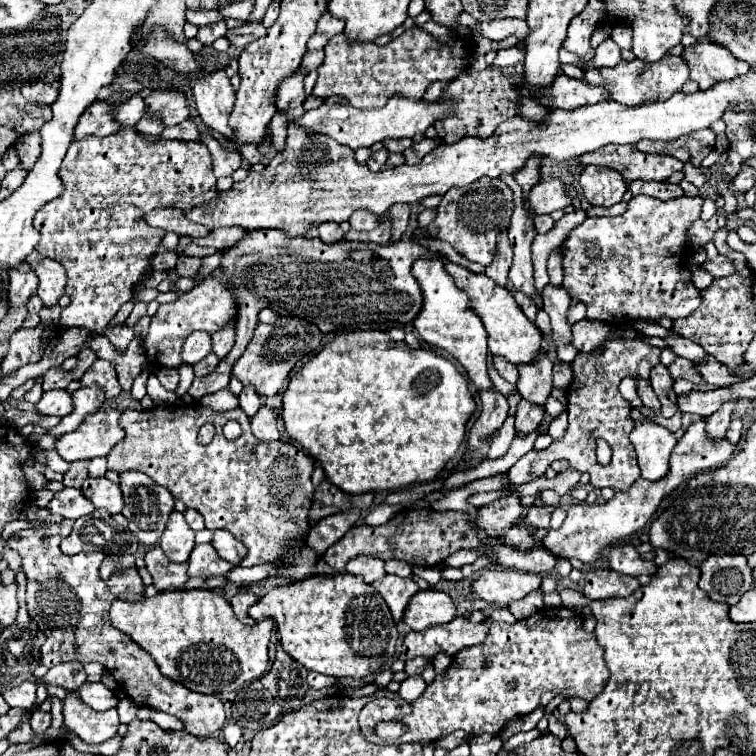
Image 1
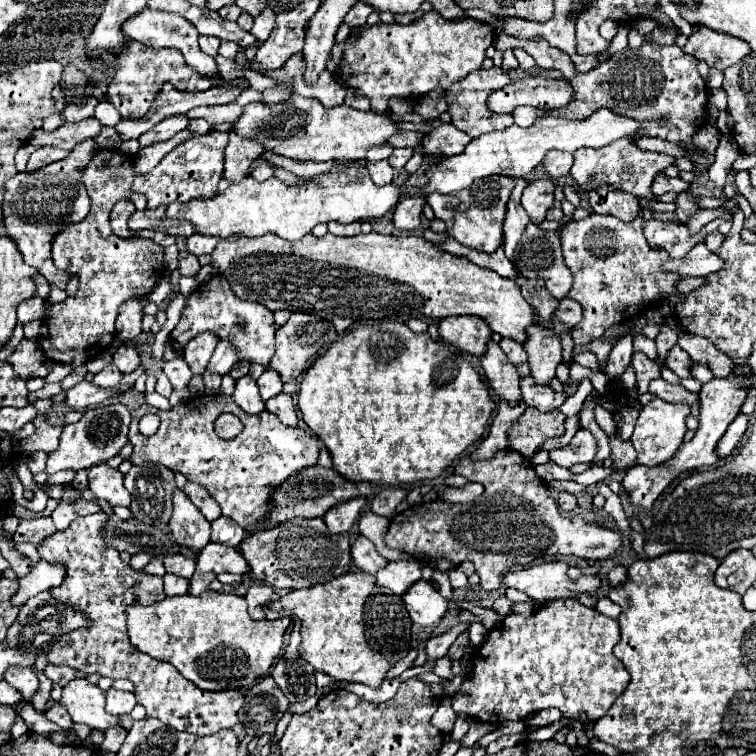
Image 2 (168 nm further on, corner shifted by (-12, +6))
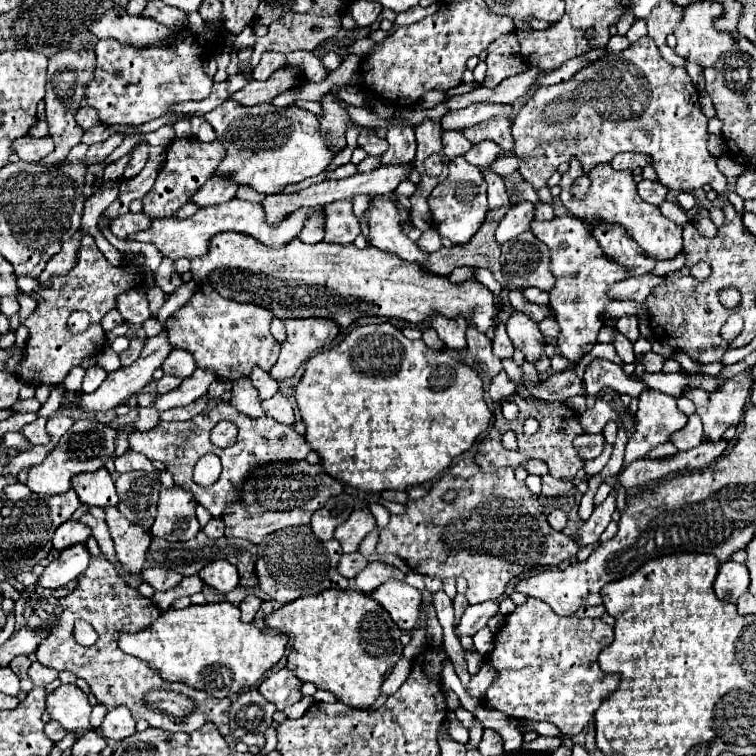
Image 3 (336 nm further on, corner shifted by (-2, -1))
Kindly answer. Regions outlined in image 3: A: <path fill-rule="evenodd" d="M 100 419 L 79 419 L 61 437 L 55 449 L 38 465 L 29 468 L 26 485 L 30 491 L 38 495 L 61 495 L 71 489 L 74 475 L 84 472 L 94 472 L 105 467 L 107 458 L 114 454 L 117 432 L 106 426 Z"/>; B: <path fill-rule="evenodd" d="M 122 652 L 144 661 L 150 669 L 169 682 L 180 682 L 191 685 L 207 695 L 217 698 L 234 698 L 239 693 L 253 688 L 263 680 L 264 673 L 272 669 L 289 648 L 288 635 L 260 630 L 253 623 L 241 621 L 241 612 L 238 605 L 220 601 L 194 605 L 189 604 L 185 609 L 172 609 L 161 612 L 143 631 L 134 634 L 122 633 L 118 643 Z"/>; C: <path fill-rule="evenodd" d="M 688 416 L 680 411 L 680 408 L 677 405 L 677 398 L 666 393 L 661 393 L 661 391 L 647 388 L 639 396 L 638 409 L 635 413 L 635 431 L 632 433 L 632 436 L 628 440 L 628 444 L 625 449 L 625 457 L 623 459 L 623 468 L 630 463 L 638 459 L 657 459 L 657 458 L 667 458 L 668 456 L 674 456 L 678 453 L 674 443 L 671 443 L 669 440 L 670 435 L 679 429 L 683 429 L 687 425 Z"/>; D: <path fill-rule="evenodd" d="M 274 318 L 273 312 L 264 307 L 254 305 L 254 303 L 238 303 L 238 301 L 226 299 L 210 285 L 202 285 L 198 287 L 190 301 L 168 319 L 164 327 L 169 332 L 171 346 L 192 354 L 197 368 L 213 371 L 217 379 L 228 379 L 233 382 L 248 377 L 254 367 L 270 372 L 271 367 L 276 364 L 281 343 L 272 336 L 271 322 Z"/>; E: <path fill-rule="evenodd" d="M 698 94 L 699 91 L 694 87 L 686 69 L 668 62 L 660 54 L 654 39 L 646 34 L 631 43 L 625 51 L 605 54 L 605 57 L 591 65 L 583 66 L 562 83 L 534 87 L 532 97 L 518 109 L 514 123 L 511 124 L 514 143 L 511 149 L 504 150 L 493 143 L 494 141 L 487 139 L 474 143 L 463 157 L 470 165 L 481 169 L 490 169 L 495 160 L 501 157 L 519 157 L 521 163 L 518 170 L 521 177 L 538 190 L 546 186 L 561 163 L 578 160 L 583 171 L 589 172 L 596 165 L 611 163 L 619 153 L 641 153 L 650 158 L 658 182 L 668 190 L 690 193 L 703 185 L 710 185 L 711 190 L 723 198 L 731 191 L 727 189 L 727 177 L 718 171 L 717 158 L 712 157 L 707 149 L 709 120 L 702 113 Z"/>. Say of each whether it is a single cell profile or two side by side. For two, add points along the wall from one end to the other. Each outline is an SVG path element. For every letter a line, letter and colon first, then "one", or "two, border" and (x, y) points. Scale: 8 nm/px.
A: one
B: one
C: two, border (669, 440), (657, 444), (642, 457)
D: one
E: one

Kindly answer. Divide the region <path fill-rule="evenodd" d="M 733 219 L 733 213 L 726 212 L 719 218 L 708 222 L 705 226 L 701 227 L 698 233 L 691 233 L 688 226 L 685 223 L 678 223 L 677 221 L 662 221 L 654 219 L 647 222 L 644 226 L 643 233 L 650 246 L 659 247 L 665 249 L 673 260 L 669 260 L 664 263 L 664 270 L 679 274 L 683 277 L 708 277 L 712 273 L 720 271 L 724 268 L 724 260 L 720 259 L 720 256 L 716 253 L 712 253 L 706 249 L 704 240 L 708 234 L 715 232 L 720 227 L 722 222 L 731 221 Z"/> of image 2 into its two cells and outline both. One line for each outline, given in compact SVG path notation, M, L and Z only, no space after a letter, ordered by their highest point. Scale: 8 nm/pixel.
M726 212L719 218L701 227L698 233L691 233L685 223L654 219L647 222L643 233L650 246L665 249L672 259L684 258L698 243L703 242L711 232L715 232L722 222L731 221L733 213Z
M703 242L698 243L684 258L669 260L664 263L664 270L683 277L708 277L724 268L724 260L716 253L706 249Z

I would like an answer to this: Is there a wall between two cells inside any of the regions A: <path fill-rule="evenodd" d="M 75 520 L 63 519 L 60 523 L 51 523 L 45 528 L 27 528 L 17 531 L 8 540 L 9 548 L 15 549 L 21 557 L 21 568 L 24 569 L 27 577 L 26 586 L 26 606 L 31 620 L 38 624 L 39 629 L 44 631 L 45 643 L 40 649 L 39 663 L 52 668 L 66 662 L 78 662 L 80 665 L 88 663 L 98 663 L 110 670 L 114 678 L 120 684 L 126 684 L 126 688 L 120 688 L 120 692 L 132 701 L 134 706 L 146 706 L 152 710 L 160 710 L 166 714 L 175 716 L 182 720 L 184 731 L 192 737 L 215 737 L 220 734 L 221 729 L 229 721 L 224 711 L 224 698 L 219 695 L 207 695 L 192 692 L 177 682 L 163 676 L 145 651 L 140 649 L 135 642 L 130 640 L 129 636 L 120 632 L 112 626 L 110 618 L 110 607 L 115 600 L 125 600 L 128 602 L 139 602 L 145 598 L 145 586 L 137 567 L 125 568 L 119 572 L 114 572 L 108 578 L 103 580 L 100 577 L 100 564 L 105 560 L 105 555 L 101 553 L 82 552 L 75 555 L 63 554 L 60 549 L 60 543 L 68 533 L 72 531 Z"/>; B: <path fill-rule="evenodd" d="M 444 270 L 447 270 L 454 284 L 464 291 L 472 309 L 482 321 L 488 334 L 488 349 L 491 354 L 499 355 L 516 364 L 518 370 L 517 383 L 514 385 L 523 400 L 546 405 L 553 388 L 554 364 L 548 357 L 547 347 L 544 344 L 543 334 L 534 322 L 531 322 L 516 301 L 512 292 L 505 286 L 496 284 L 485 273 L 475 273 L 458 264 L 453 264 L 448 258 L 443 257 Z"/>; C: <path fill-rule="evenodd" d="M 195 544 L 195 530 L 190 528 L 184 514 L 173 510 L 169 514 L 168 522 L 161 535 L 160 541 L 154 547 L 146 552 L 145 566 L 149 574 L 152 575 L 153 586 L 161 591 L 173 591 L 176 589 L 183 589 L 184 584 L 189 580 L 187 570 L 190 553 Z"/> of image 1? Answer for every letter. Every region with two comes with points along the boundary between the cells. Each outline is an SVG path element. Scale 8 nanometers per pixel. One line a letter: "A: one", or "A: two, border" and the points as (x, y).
A: one
B: two, border (542, 344), (534, 359), (517, 365)
C: two, border (158, 543), (163, 553), (170, 560), (186, 562)

